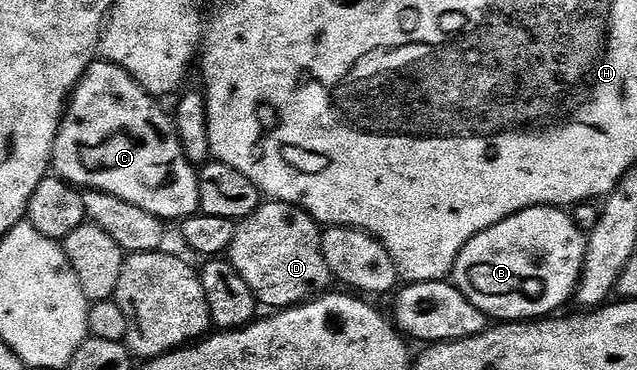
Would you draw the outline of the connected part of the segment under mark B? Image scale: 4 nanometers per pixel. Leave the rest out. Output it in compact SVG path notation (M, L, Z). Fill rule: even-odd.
M530 206L521 212L517 212L513 216L509 216L505 220L501 220L497 224L493 224L493 228L489 228L485 232L481 232L477 236L473 236L473 240L469 240L469 244L465 244L465 248L461 248L461 252L455 261L453 271L453 284L465 295L465 297L473 303L477 308L481 308L481 312L485 312L488 319L504 322L526 322L528 320L542 320L548 316L554 315L568 301L572 301L573 295L579 288L579 278L583 275L583 265L585 264L585 256L587 255L587 234L582 230L573 219L570 218L566 209L558 206Z

